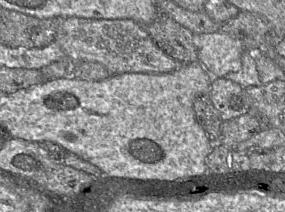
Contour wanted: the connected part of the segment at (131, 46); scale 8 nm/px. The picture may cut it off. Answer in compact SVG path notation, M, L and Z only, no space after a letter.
M67 17L59 21L56 41L68 59L94 61L104 65L112 75L122 73L170 73L183 64L160 49L146 28L132 19L87 19Z

